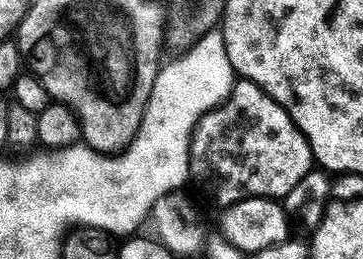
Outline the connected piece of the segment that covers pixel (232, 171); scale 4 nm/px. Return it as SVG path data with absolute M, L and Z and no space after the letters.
M238 78L233 84L233 92L216 109L208 111L206 115L201 116L201 120L197 122L197 128L194 129L193 135L189 139L189 179L192 182L197 182L198 189L203 194L210 195L215 202L221 203L220 205L238 203L240 199L284 200L285 195L291 193L291 189L295 189L295 185L299 185L299 181L303 181L305 174L308 171L314 170L314 167L315 160L313 158L313 151L309 148L309 143L305 139L303 132L295 126L288 113L265 90L259 85L255 85L249 79Z

